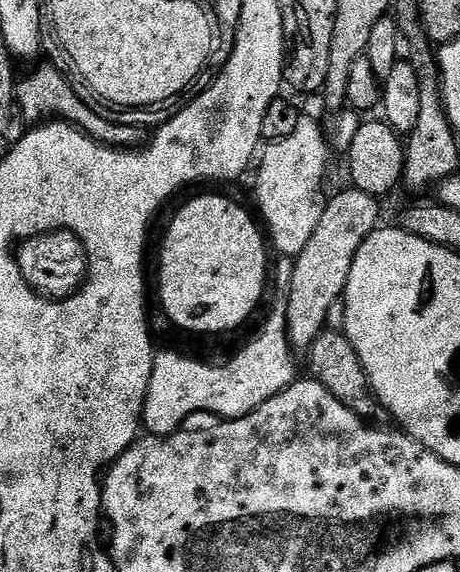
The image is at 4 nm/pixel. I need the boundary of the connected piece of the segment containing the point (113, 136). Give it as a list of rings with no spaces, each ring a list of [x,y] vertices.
[[[45,63],[39,69],[32,70],[23,81],[21,78],[17,82],[18,108],[21,109],[23,118],[30,123],[46,123],[51,119],[69,121],[70,124],[77,125],[83,133],[93,137],[94,140],[116,149],[136,149],[143,144],[142,135],[144,133],[141,128],[121,125],[106,115],[101,117],[102,113],[82,101],[75,86],[66,80],[68,80],[67,74],[60,72],[51,63]]]

